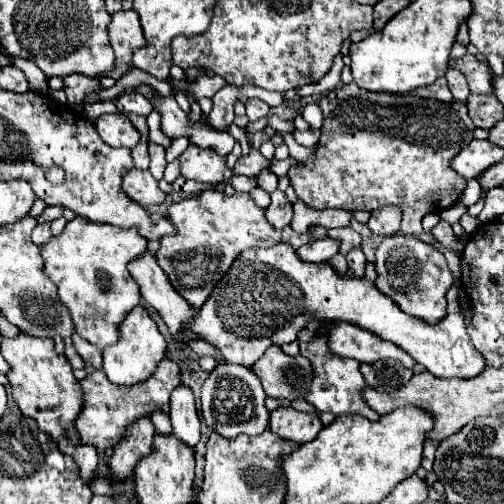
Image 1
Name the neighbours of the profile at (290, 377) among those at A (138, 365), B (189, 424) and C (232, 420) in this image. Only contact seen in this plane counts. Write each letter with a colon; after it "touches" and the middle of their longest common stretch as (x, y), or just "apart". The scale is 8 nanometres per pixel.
A: apart
B: apart
C: touches (259, 380)

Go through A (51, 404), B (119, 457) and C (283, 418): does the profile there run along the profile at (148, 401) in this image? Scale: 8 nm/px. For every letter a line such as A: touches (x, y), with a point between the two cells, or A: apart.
A: touches (76, 426)
B: touches (130, 426)
C: apart

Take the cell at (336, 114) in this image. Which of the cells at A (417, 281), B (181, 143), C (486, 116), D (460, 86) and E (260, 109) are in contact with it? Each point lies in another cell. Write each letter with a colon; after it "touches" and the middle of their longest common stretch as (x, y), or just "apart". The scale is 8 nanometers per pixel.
A: touches (407, 235)
B: apart
C: touches (469, 115)
D: touches (459, 101)
E: apart

